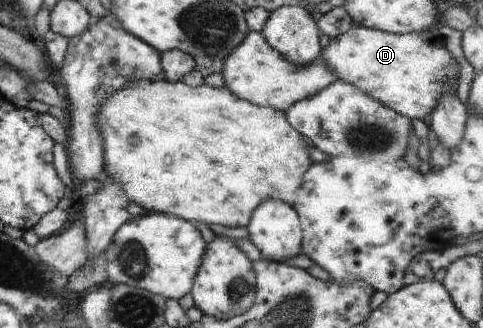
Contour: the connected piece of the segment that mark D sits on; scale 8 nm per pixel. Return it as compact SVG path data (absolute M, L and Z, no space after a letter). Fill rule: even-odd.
M364 26L351 27L346 33L330 39L330 43L325 49L321 50L321 53L326 67L332 73L336 73L340 80L358 87L360 91L364 91L372 99L380 101L382 105L386 105L386 107L394 109L396 113L412 120L427 121L432 115L432 111L438 107L442 93L450 87L457 89L460 79L461 67L446 49L445 38L438 29L394 35L394 33Z

